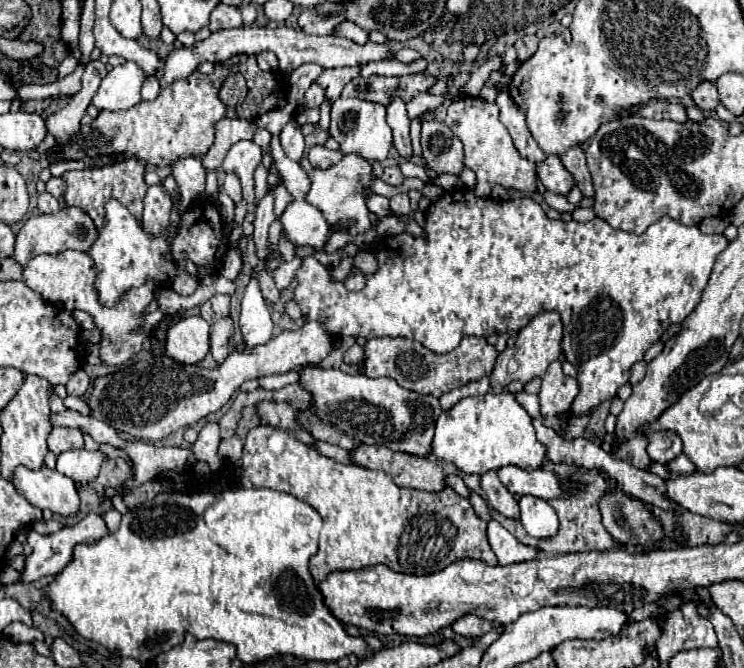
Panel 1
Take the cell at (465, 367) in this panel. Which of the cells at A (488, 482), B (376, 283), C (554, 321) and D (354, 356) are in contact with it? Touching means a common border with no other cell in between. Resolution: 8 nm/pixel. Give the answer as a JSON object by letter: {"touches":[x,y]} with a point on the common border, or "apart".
{"A":"apart","B":{"touches":[424,345]},"C":{"touches":[494,364]},"D":{"touches":[364,354]}}

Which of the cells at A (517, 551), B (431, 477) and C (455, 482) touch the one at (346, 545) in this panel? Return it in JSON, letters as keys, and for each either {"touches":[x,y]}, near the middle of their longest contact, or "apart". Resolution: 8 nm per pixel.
{"A":{"touches":[490,545]},"B":{"touches":[396,483]},"C":{"touches":[457,493]}}

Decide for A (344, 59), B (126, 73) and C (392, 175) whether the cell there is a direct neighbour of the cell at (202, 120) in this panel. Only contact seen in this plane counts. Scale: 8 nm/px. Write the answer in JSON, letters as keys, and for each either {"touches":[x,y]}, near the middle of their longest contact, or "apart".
{"A":{"touches":[178,79]},"B":{"touches":[122,109]},"C":"apart"}

